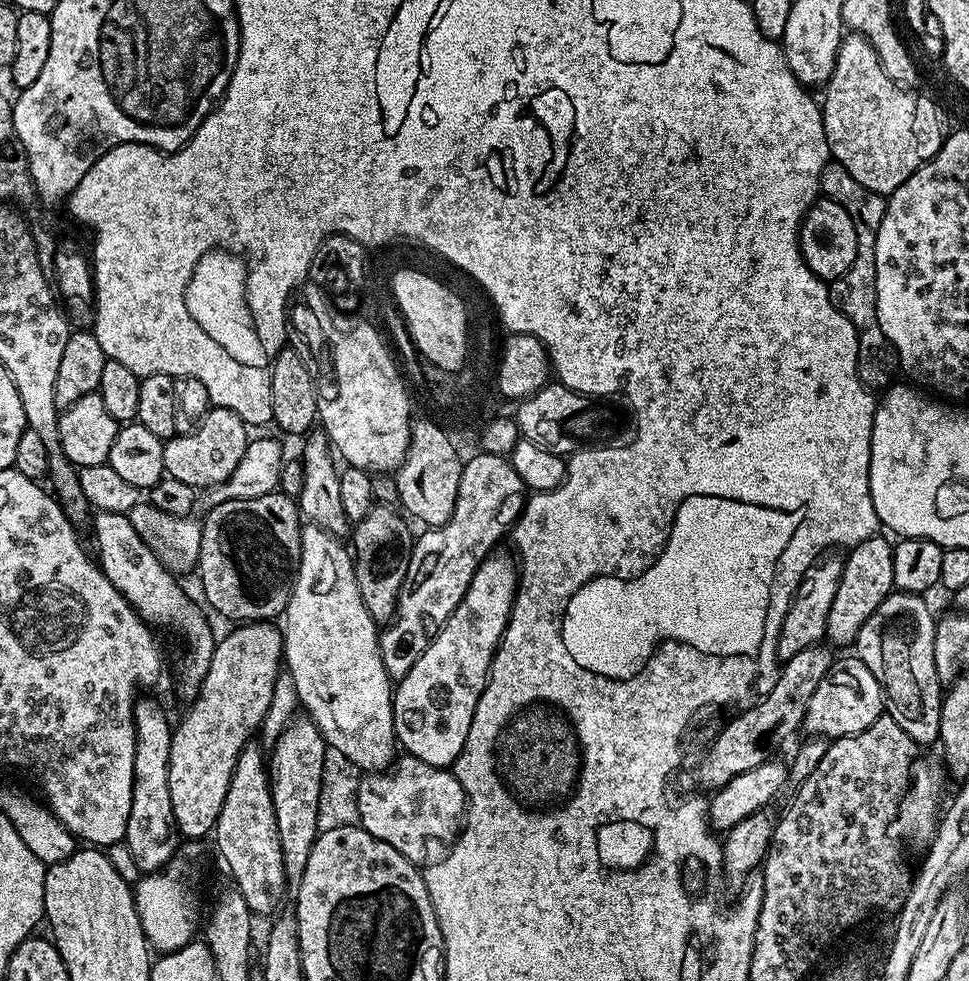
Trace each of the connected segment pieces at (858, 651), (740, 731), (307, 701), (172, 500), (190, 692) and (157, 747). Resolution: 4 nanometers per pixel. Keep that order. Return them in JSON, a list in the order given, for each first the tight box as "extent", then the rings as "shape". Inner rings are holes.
[{"extent":[854,590,942,746],"shape":[[[893,590],[878,610],[862,622],[854,645],[855,655],[870,669],[880,683],[886,712],[910,734],[918,746],[935,745],[940,738],[940,701],[942,685],[934,666],[934,630],[937,617],[932,616],[923,595]]]},{"extent":[679,643,834,794],"shape":[[[819,643],[783,661],[780,676],[774,682],[774,690],[770,690],[768,696],[757,699],[751,706],[737,711],[740,713],[713,738],[708,753],[697,762],[696,768],[679,773],[680,784],[685,788],[683,791],[692,794],[704,790],[700,788],[721,788],[730,782],[730,778],[746,774],[746,770],[754,770],[754,766],[762,766],[762,762],[773,759],[775,752],[772,751],[782,747],[796,731],[801,731],[806,718],[806,706],[810,706],[814,690],[818,690],[822,678],[826,678],[832,669],[834,655],[831,651],[831,647]]]},{"extent":[282,526,398,773],"shape":[[[308,526],[300,533],[300,568],[286,609],[288,625],[282,628],[284,664],[294,678],[300,708],[316,723],[325,744],[342,750],[361,773],[386,772],[398,756],[392,713],[394,681],[382,662],[378,625],[362,602],[358,569],[349,549],[340,544],[337,537],[321,528]]]},{"extent":[108,422,197,517],"shape":[[[128,422],[121,427],[119,434],[114,438],[114,446],[110,448],[108,463],[112,469],[124,479],[130,482],[130,486],[147,490],[159,482],[148,496],[149,503],[162,510],[163,513],[174,514],[175,517],[184,517],[191,515],[195,509],[197,489],[186,485],[172,477],[166,476],[164,471],[164,441],[160,440],[146,426],[138,422]]]},{"extent":[90,512,218,698],"shape":[[[96,512],[91,517],[90,529],[96,539],[96,553],[100,569],[110,578],[110,582],[124,598],[130,607],[141,616],[149,626],[156,624],[172,624],[172,628],[184,639],[184,653],[180,656],[180,692],[187,698],[195,697],[200,683],[210,670],[212,655],[218,640],[212,637],[212,628],[206,617],[200,613],[200,608],[184,593],[177,577],[169,572],[146,546],[146,542],[138,534],[132,524],[131,515],[127,512]]]},{"extent":[123,694,178,873],"shape":[[[144,694],[132,711],[136,731],[134,742],[134,782],[130,798],[130,818],[126,818],[123,843],[128,845],[141,873],[159,872],[173,859],[178,841],[178,829],[170,806],[170,746],[173,721],[168,721],[164,708],[154,697]]]}]

